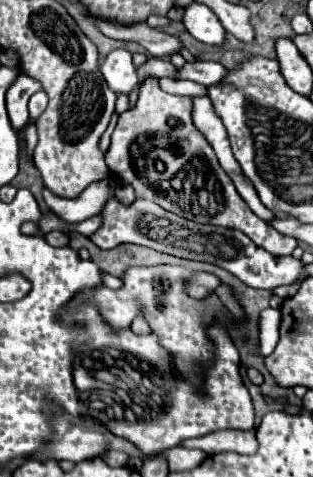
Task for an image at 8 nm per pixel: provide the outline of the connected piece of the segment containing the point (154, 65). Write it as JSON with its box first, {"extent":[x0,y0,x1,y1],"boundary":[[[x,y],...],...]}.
{"extent":[139,58,177,78],"boundary":[[[149,58],[139,70],[139,78],[147,78],[147,76],[159,76],[159,78],[173,78],[173,74],[177,74],[177,68],[161,58]]]}

